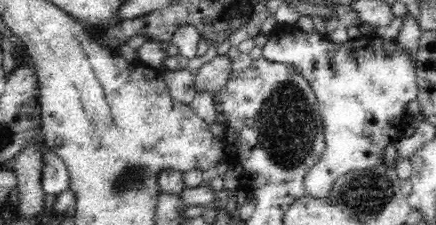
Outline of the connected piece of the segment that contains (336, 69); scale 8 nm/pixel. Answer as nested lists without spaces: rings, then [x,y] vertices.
[[[272,23],[267,39],[261,55],[273,63],[293,64],[295,70],[309,80],[316,95],[324,125],[326,150],[305,175],[305,192],[314,199],[329,199],[334,184],[341,177],[381,166],[385,147],[399,141],[404,135],[404,128],[408,124],[405,121],[407,104],[418,95],[415,52],[407,52],[399,47],[395,38],[384,39],[378,35],[361,35],[347,43],[333,43],[325,34],[304,32],[295,24]]]

